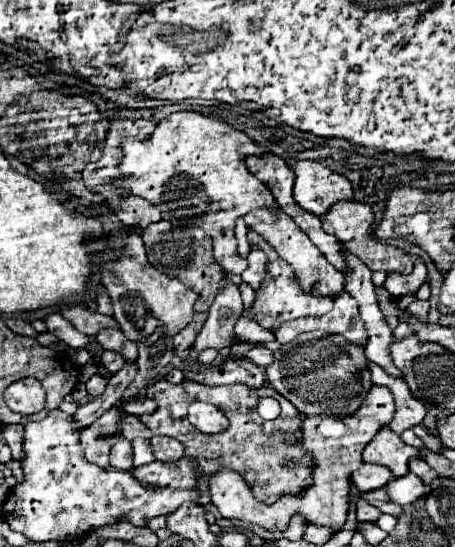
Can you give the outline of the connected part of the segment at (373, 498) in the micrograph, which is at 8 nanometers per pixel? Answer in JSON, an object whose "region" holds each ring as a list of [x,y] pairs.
{"region":[[[378,488],[378,490],[368,490],[368,494],[360,494],[366,502],[370,502],[372,506],[376,506],[380,512],[386,512],[386,514],[392,514],[392,516],[398,516],[402,512],[400,506],[396,506],[394,502],[390,502],[388,494],[384,488]]]}

